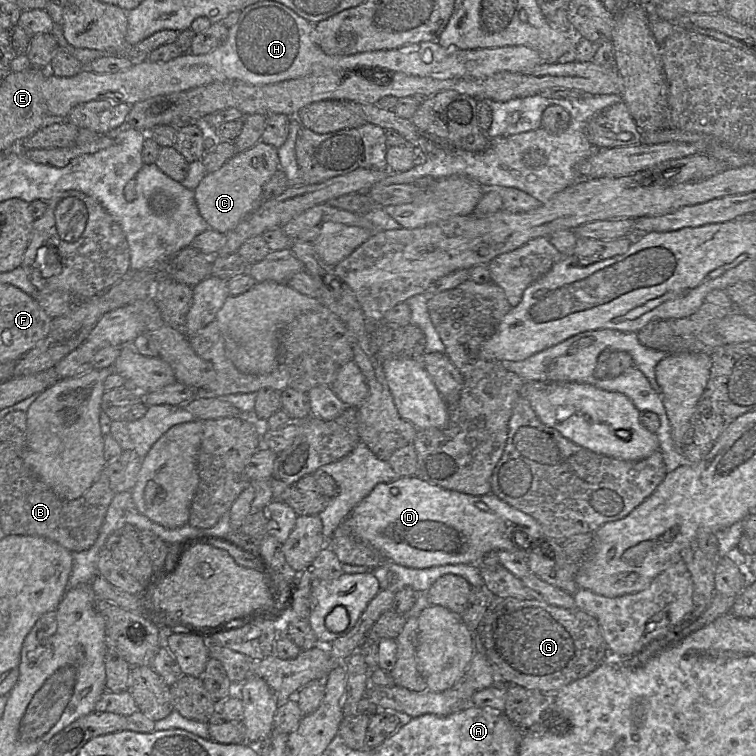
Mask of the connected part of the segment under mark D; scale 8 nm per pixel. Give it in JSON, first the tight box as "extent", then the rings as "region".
{"extent":[344,477,541,569],"region":[[[403,477],[392,483],[376,485],[344,522],[354,537],[374,547],[385,560],[417,569],[448,564],[477,565],[485,554],[498,550],[523,552],[526,558],[527,548],[530,547],[525,546],[523,549],[520,529],[541,527],[532,516],[511,507],[493,494],[468,495],[432,485],[416,477]]]}

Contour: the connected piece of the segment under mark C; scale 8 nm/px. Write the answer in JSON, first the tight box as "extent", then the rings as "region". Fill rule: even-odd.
{"extent":[194,141,278,234],"region":[[[259,141],[235,154],[219,169],[207,173],[194,189],[194,195],[199,213],[209,229],[226,234],[256,210],[263,202],[263,185],[278,169],[277,148]]]}

